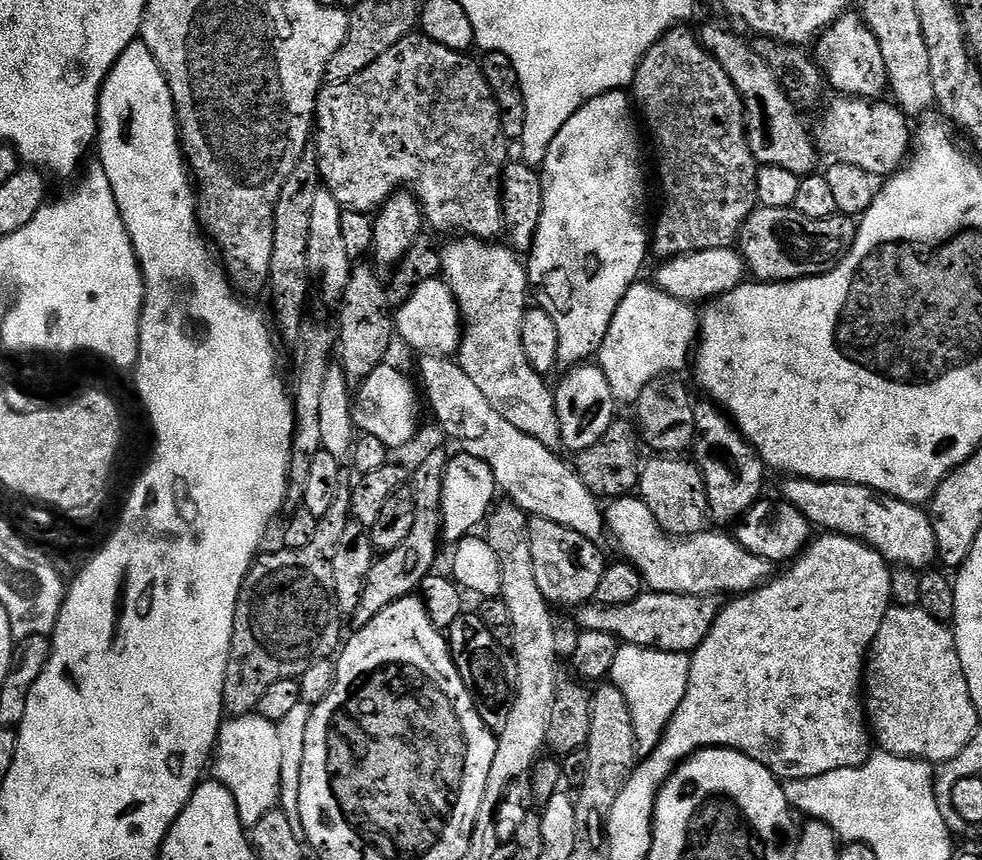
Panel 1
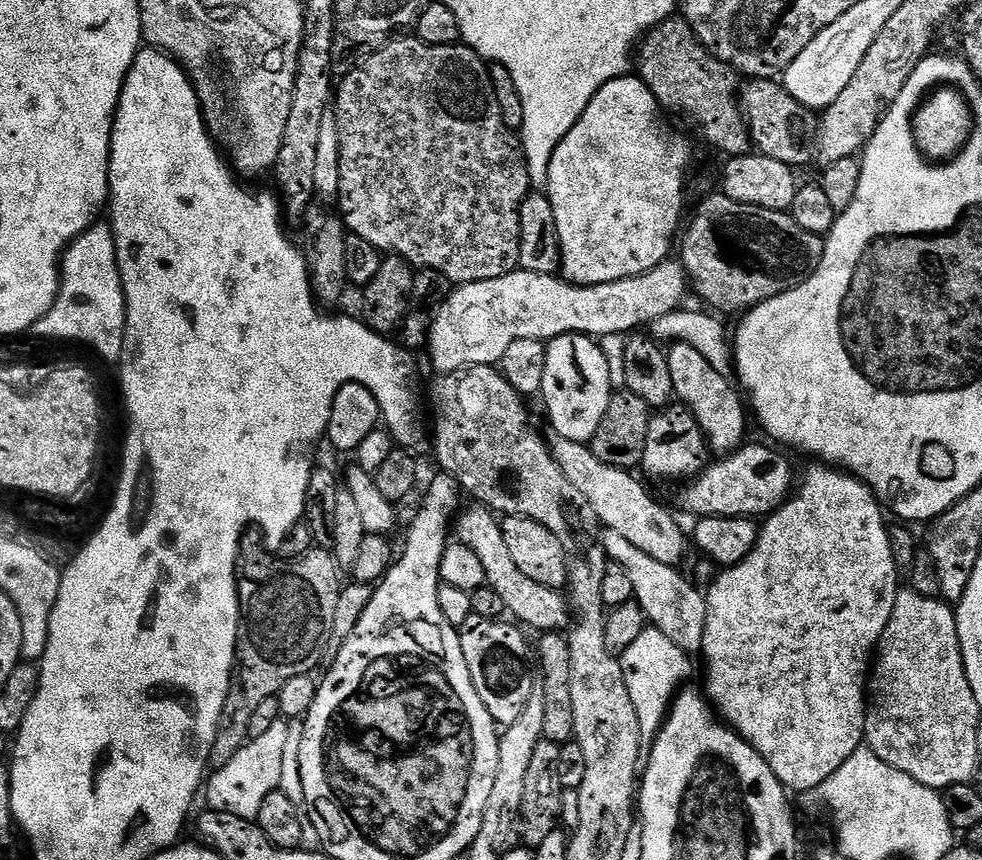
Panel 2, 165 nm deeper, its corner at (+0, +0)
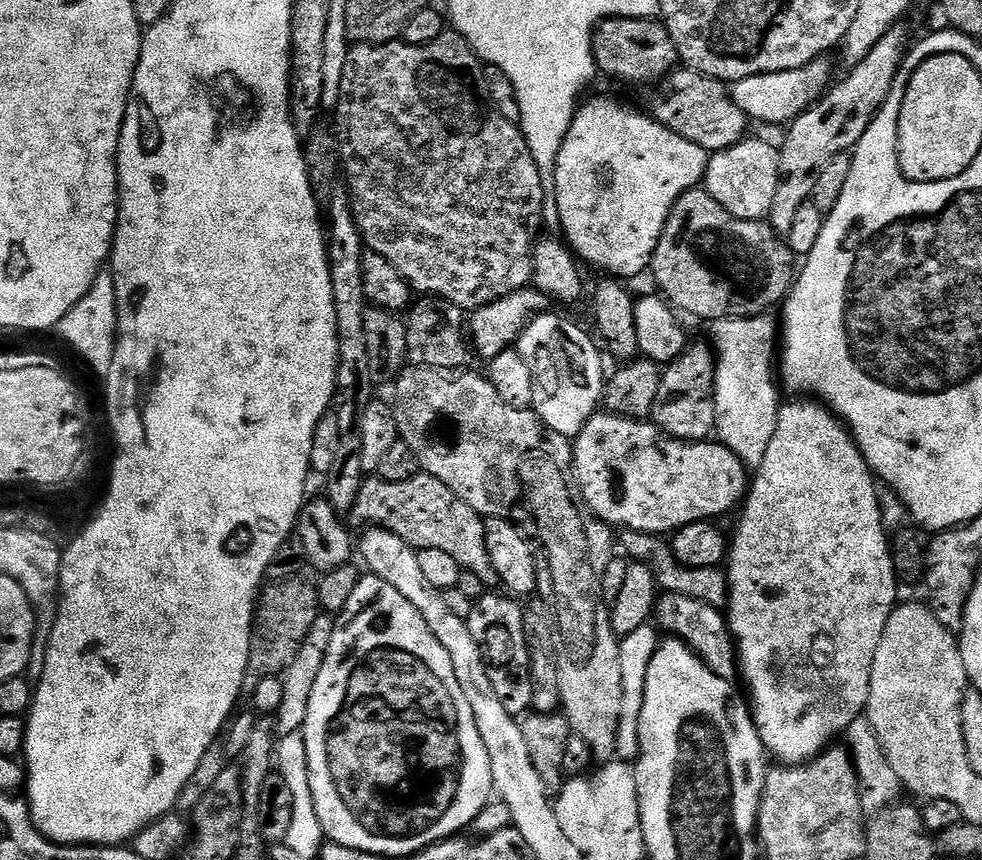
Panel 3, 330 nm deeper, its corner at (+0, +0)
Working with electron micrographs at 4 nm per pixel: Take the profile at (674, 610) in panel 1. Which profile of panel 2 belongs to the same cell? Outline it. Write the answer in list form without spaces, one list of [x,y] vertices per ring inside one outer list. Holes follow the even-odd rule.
[[[472,502],[469,505],[468,509],[465,507],[455,517],[455,539],[459,543],[470,546],[470,550],[478,554],[478,558],[482,561],[487,587],[493,588],[502,597],[507,615],[513,621],[523,625],[525,629],[533,628],[536,634],[564,632],[574,619],[567,595],[561,589],[542,586],[542,582],[534,582],[534,578],[522,574],[522,570],[518,570],[518,565],[514,563],[510,549],[506,547],[506,537],[502,534],[502,526],[497,513],[479,502]]]

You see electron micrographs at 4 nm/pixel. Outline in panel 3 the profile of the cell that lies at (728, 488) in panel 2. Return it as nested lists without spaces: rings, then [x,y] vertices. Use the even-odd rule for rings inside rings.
[[[607,410],[597,411],[596,415],[588,419],[584,429],[575,436],[574,443],[572,444],[572,471],[574,473],[576,487],[579,488],[585,504],[587,504],[588,509],[592,511],[599,520],[604,521],[604,523],[609,526],[615,526],[617,529],[620,527],[620,530],[645,532],[651,536],[658,537],[663,537],[665,534],[675,534],[682,526],[690,526],[699,520],[715,521],[717,519],[715,516],[724,516],[732,507],[735,509],[737,505],[743,501],[750,487],[749,469],[740,461],[738,454],[731,452],[725,444],[719,442],[675,440],[674,437],[667,436],[662,429],[657,428],[656,425],[651,422],[631,420],[628,416],[618,416],[616,413]]]

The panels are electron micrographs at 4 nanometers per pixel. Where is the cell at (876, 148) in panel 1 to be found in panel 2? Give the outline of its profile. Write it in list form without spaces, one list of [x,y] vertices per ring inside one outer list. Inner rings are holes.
[[[749,79],[748,84],[739,89],[738,92],[738,111],[745,124],[748,125],[748,133],[752,136],[752,142],[755,151],[761,156],[769,156],[770,158],[778,158],[778,162],[783,164],[791,164],[799,166],[804,164],[808,159],[813,159],[814,145],[818,140],[818,116],[813,109],[799,104],[796,99],[785,90],[783,83],[777,82],[775,79],[758,80]]]

